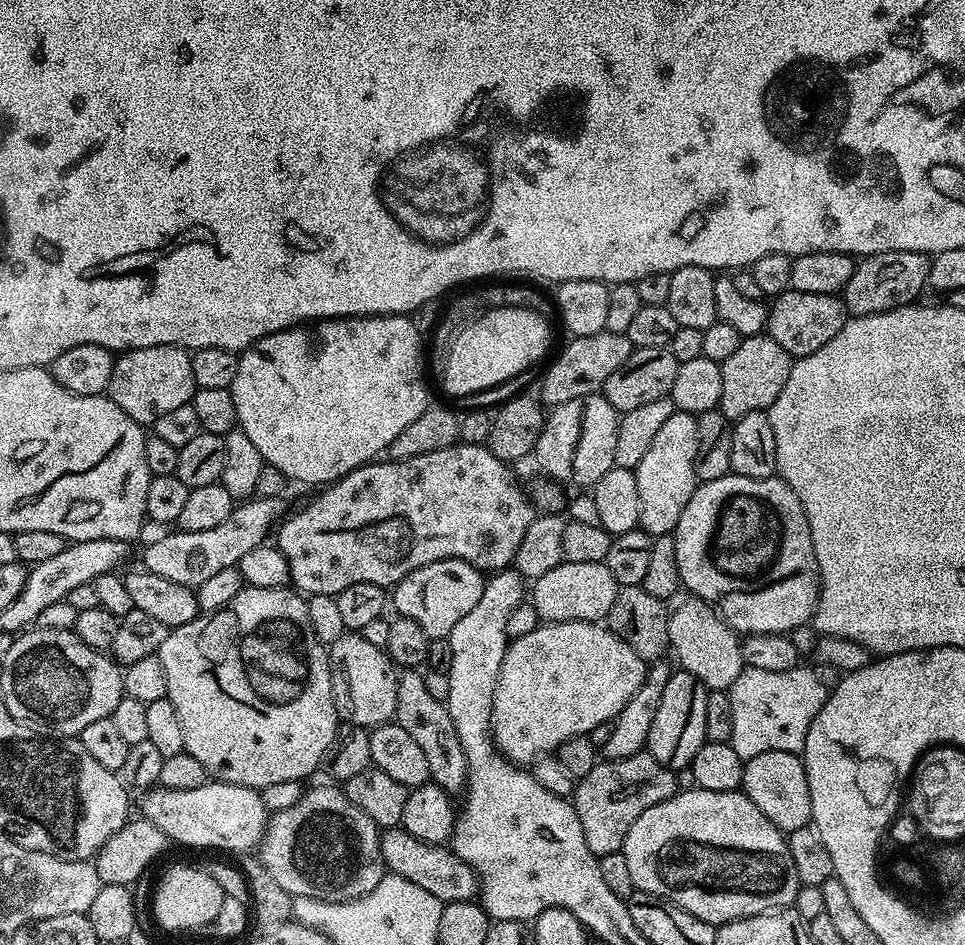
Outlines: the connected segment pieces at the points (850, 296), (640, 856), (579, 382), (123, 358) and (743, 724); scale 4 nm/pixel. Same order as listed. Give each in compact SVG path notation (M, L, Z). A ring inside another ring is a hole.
M879 252L865 256L857 263L854 274L850 274L850 282L846 282L844 287L842 299L845 309L852 316L869 316L908 307L921 299L923 288L929 287L931 266L931 259L923 252Z
M696 787L688 792L677 791L666 802L650 806L650 810L630 826L622 853L635 891L660 896L713 926L791 909L802 887L785 833L779 832L770 818L766 818L766 814L762 814L740 790L715 792Z
M602 331L598 334L572 336L569 341L556 357L551 357L552 365L545 370L540 380L538 400L541 405L555 406L574 398L597 395L603 389L606 378L610 378L610 374L614 374L614 370L618 370L618 366L622 366L622 362L626 362L634 350L623 332Z
M167 344L166 346L132 348L129 352L119 353L112 362L112 373L106 395L126 415L134 418L134 422L138 422L142 426L151 426L161 414L167 414L170 410L175 410L177 406L186 406L192 403L192 396L196 393L196 389L191 355L183 348Z
M797 666L790 670L758 670L745 667L740 677L727 689L730 707L734 714L734 734L731 746L743 761L766 750L786 750L803 753L810 722L822 710L830 691L810 669Z

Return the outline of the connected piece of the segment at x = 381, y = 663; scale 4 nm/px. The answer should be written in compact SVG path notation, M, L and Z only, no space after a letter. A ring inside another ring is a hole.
M358 634L340 636L327 649L328 669L332 672L332 697L337 717L353 728L377 728L380 724L389 723L395 717L398 702L398 669L383 648L366 642Z

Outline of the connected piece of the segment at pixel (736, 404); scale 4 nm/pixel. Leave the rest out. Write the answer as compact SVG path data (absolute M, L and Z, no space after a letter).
M761 334L758 336L745 336L740 341L738 350L734 350L731 358L726 358L726 362L720 365L722 370L722 398L720 399L719 412L730 422L742 419L751 412L762 412L771 408L774 398L782 394L782 386L786 386L786 378L790 378L790 370L794 363L794 357L778 342L774 342L771 336Z

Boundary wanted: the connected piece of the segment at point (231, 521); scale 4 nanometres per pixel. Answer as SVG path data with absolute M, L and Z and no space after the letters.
M249 498L233 507L226 522L221 522L210 530L165 531L168 532L165 536L160 536L145 546L143 571L158 574L169 582L179 582L182 586L197 589L202 582L206 582L206 578L239 565L242 554L265 543L267 536L264 535L273 531L274 525L285 511L284 502L280 498Z

